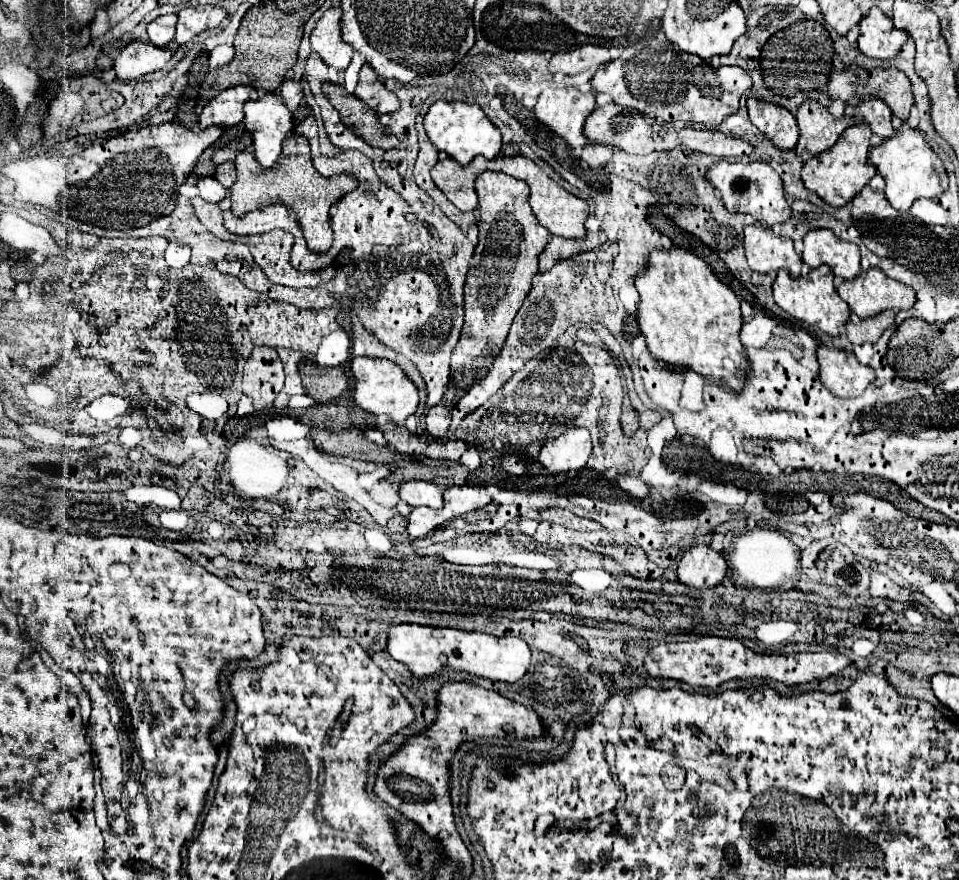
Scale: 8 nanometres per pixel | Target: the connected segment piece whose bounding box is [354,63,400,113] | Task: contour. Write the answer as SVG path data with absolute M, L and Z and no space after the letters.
M368 63L360 69L360 79L354 95L376 113L394 113L400 107L398 97L386 91L384 81L374 73L374 69L370 69Z

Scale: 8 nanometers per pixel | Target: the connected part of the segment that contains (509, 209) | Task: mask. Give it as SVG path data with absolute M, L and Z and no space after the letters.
M484 171L476 179L476 193L480 199L480 241L470 261L468 281L464 287L466 315L460 341L454 347L450 361L450 389L446 391L442 401L426 413L426 431L436 439L444 437L448 431L454 391L458 395L466 393L464 389L474 385L500 353L512 319L516 317L532 287L532 277L538 273L538 257L550 239L550 233L536 221L528 205L526 181L514 179L506 173Z

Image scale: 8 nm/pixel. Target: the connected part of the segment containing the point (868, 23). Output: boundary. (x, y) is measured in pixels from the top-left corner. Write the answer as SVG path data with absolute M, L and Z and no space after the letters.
M872 7L858 27L858 49L872 59L894 59L900 53L902 45L908 41L908 33L896 29L892 19L878 7Z

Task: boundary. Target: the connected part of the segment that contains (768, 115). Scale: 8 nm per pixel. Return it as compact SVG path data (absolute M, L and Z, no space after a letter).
M748 99L748 115L750 121L782 151L792 151L798 141L798 125L794 115L778 105L760 103L756 99Z

